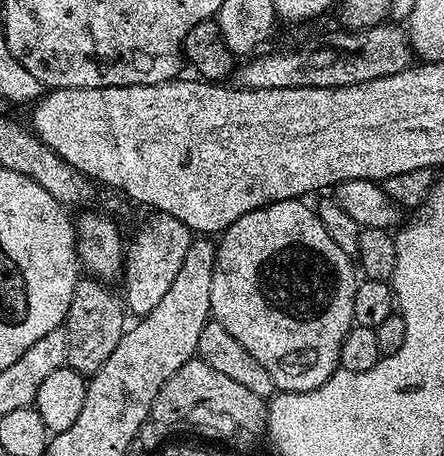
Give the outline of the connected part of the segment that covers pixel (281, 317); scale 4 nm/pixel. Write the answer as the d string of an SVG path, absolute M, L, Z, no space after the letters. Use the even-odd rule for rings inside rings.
M300 198L279 200L238 218L228 228L225 228L216 244L214 280L210 282L212 316L222 326L226 326L226 330L230 330L230 334L234 334L234 338L238 338L238 342L242 342L242 346L246 346L246 350L250 350L250 354L254 354L254 358L258 358L258 362L262 362L262 366L266 366L266 374L270 374L273 385L282 392L314 390L318 386L322 386L322 382L330 379L340 363L342 338L346 338L346 334L354 326L352 311L354 310L354 290L358 283L358 272L354 267L353 257L348 256L346 250L342 250L342 246L336 245L334 238L330 238L330 233L326 231L326 226L318 218L315 207L307 208L304 203L305 201Z

